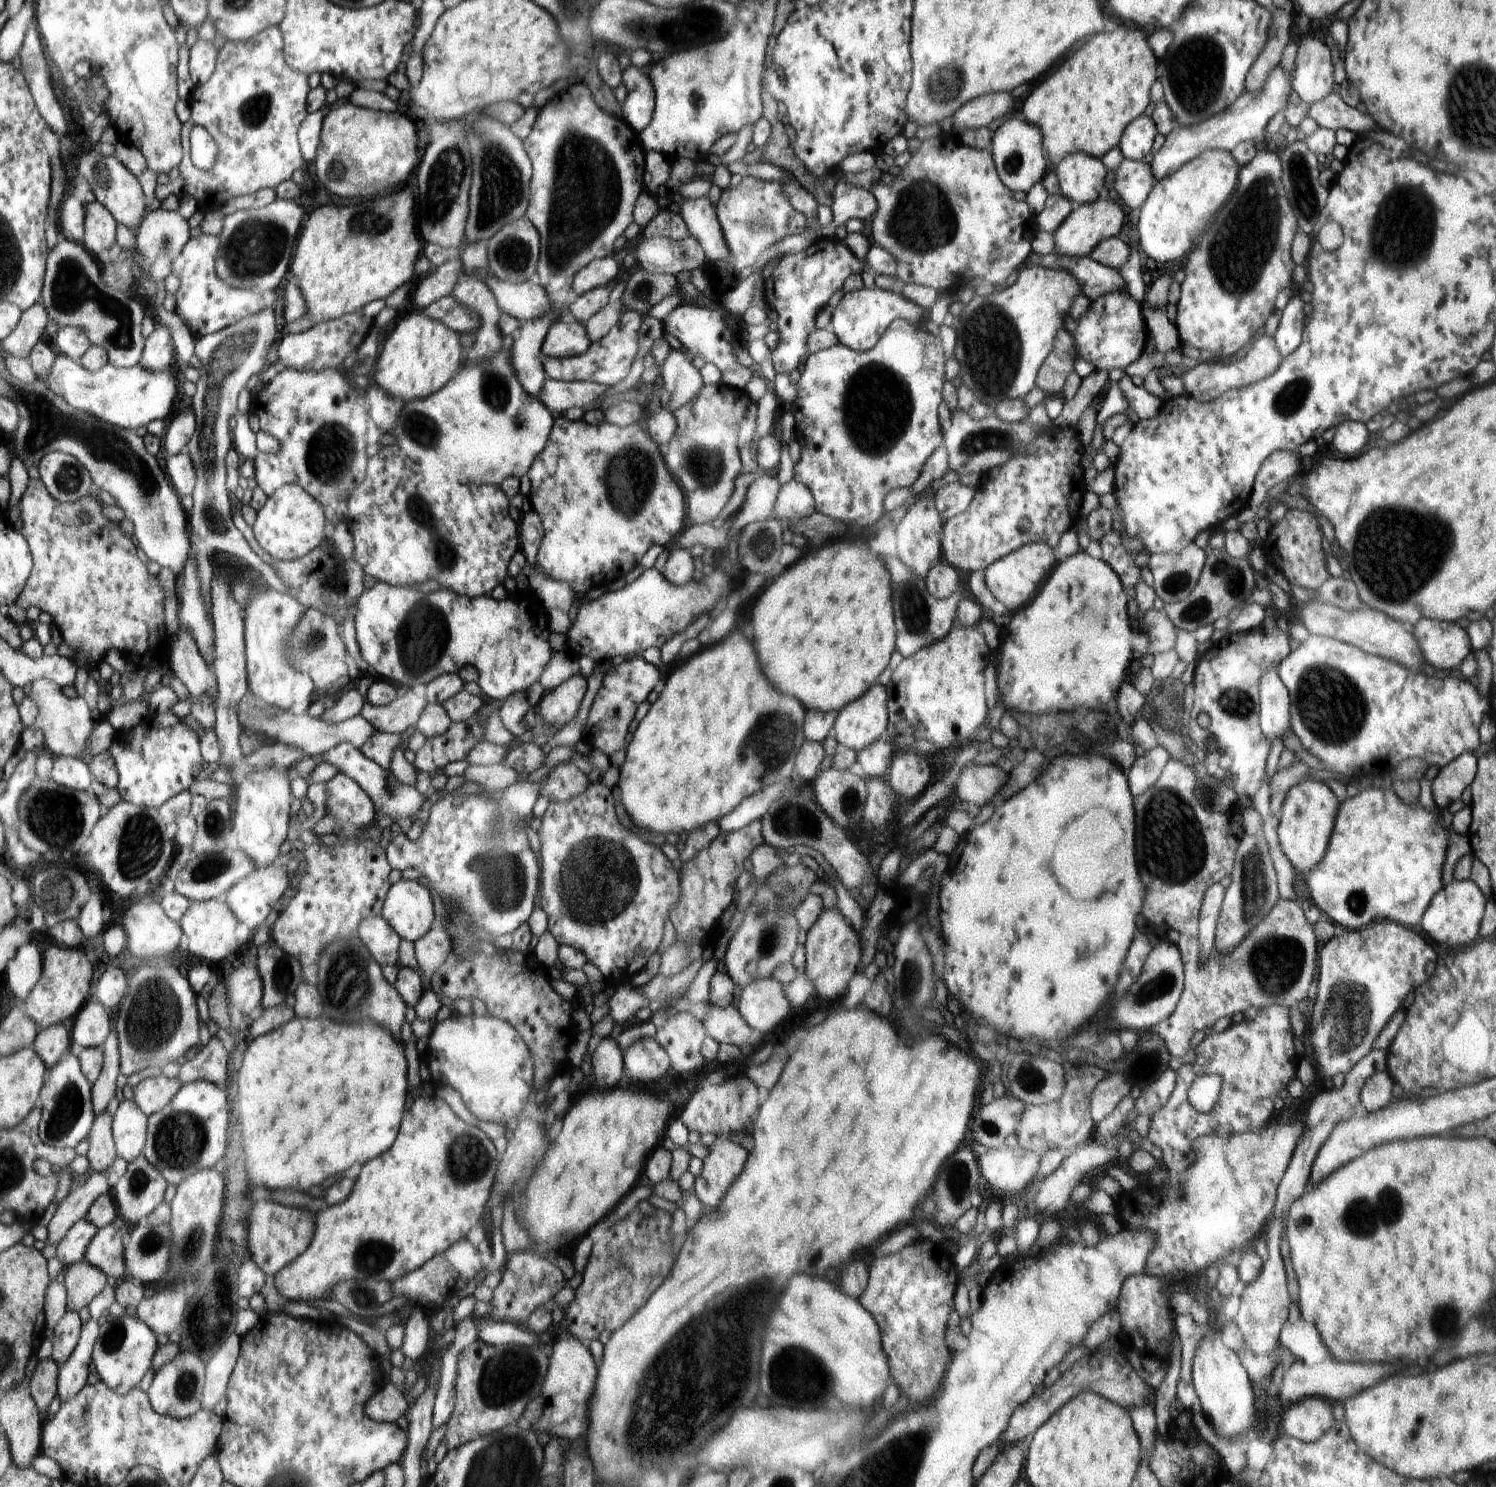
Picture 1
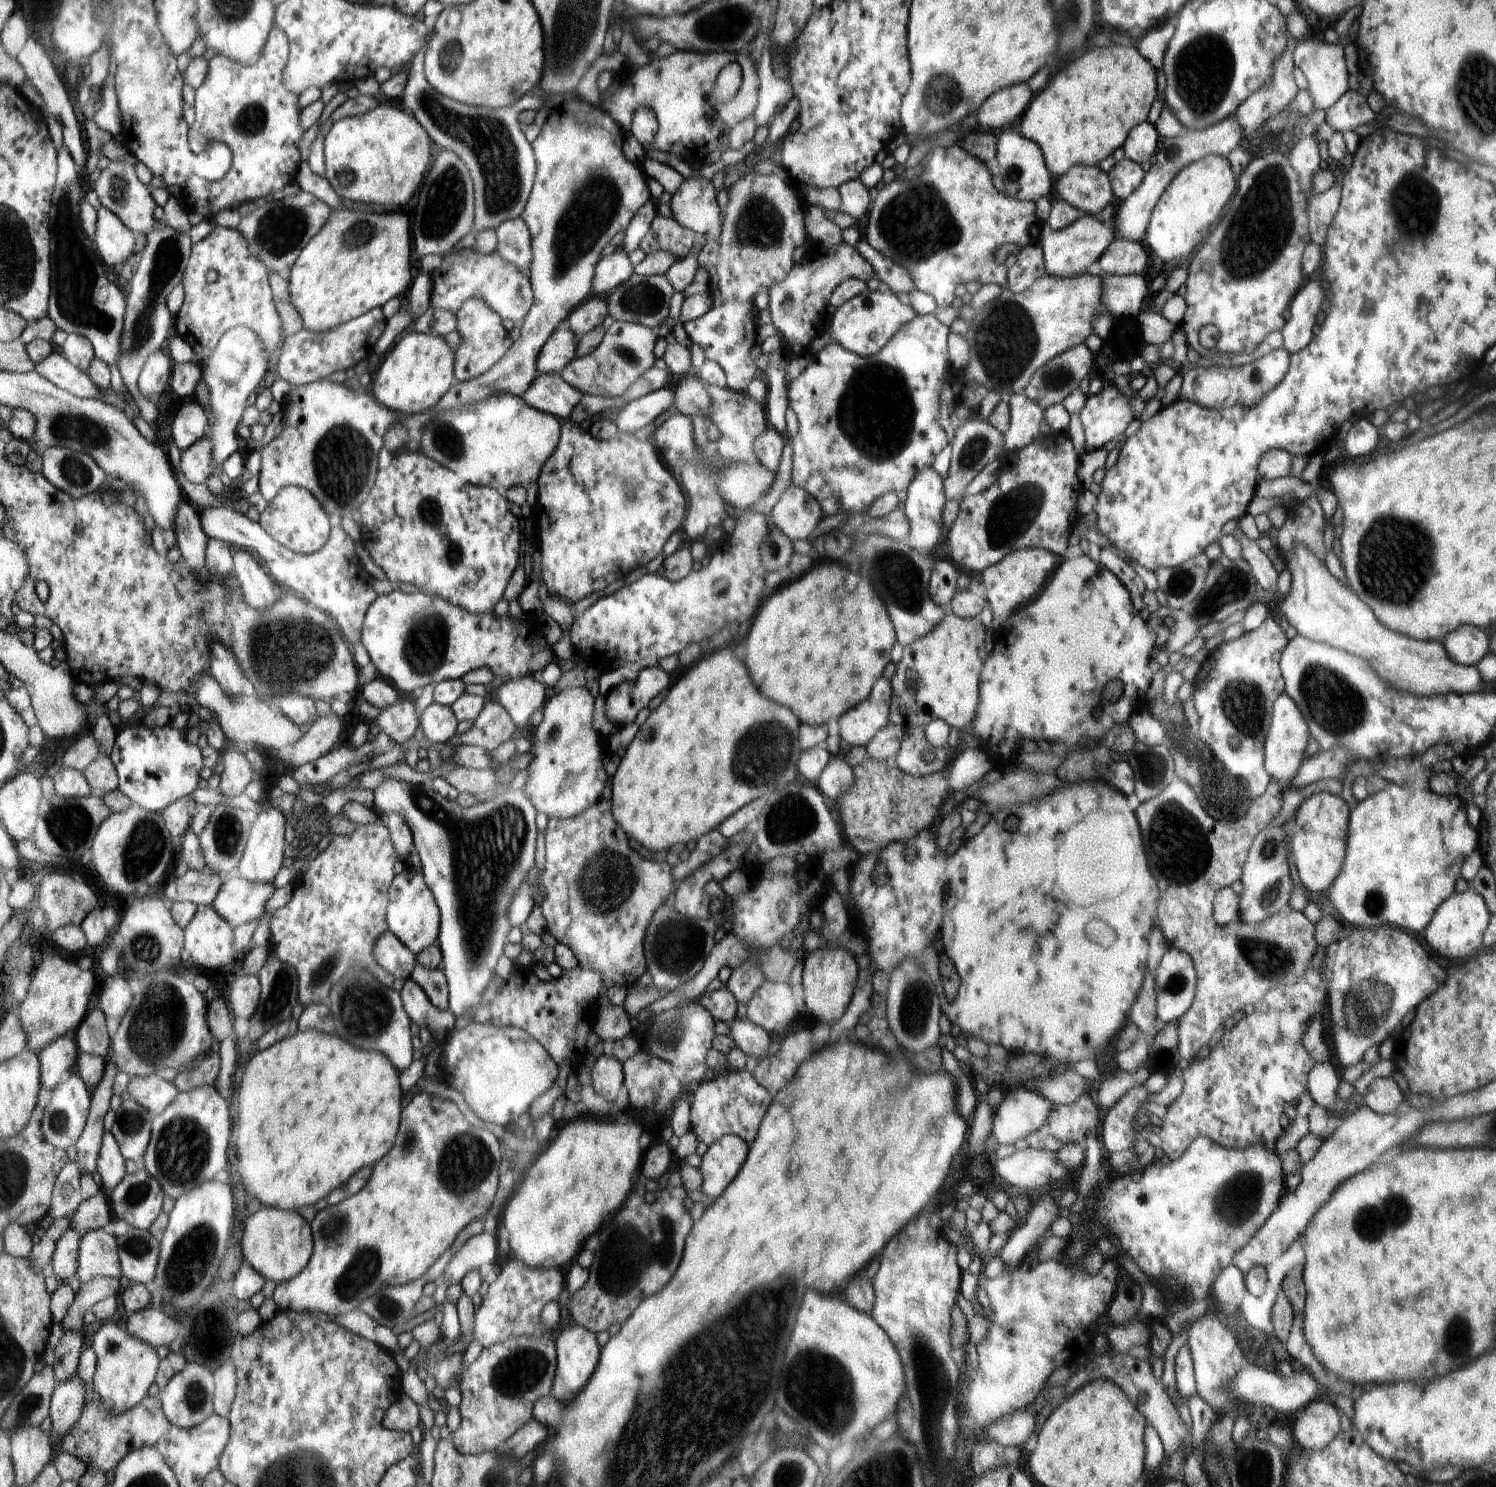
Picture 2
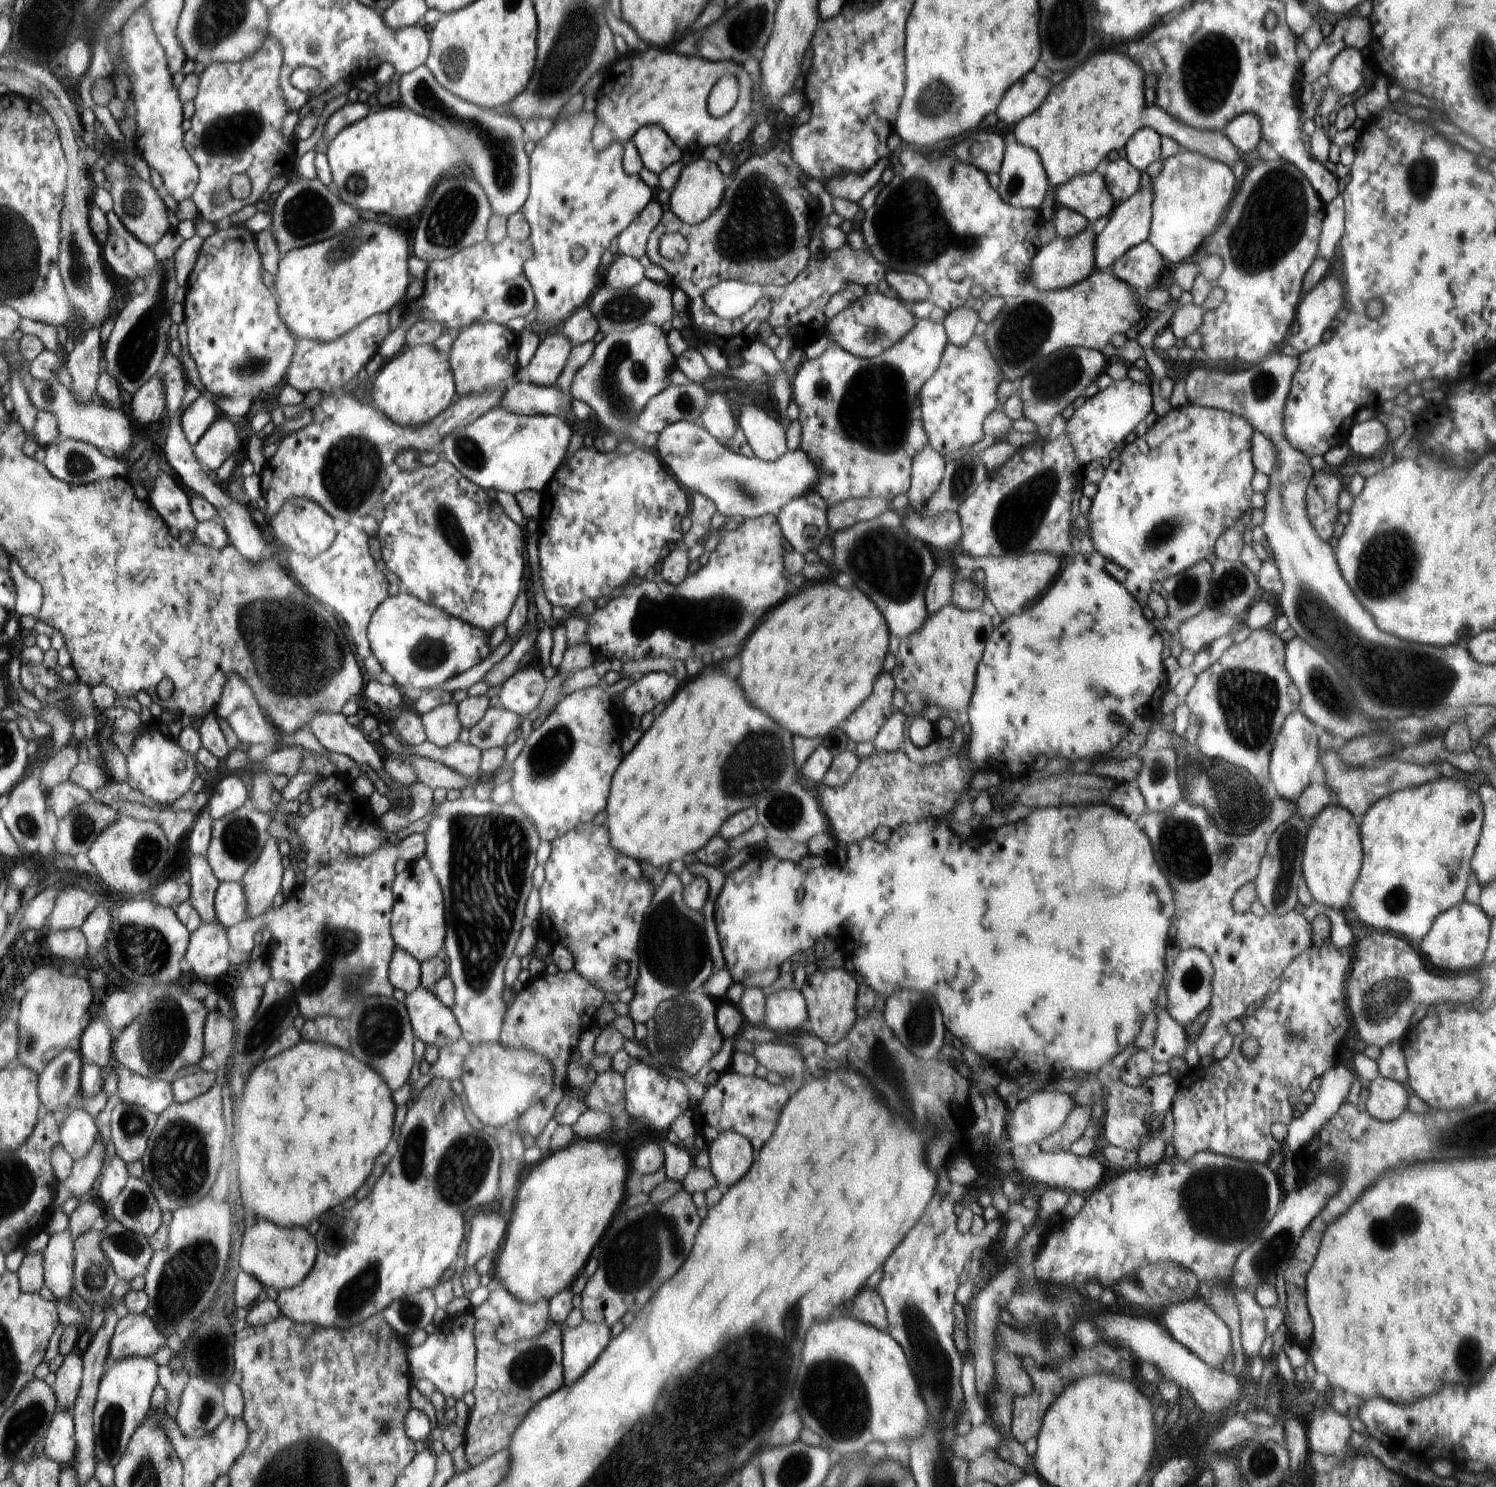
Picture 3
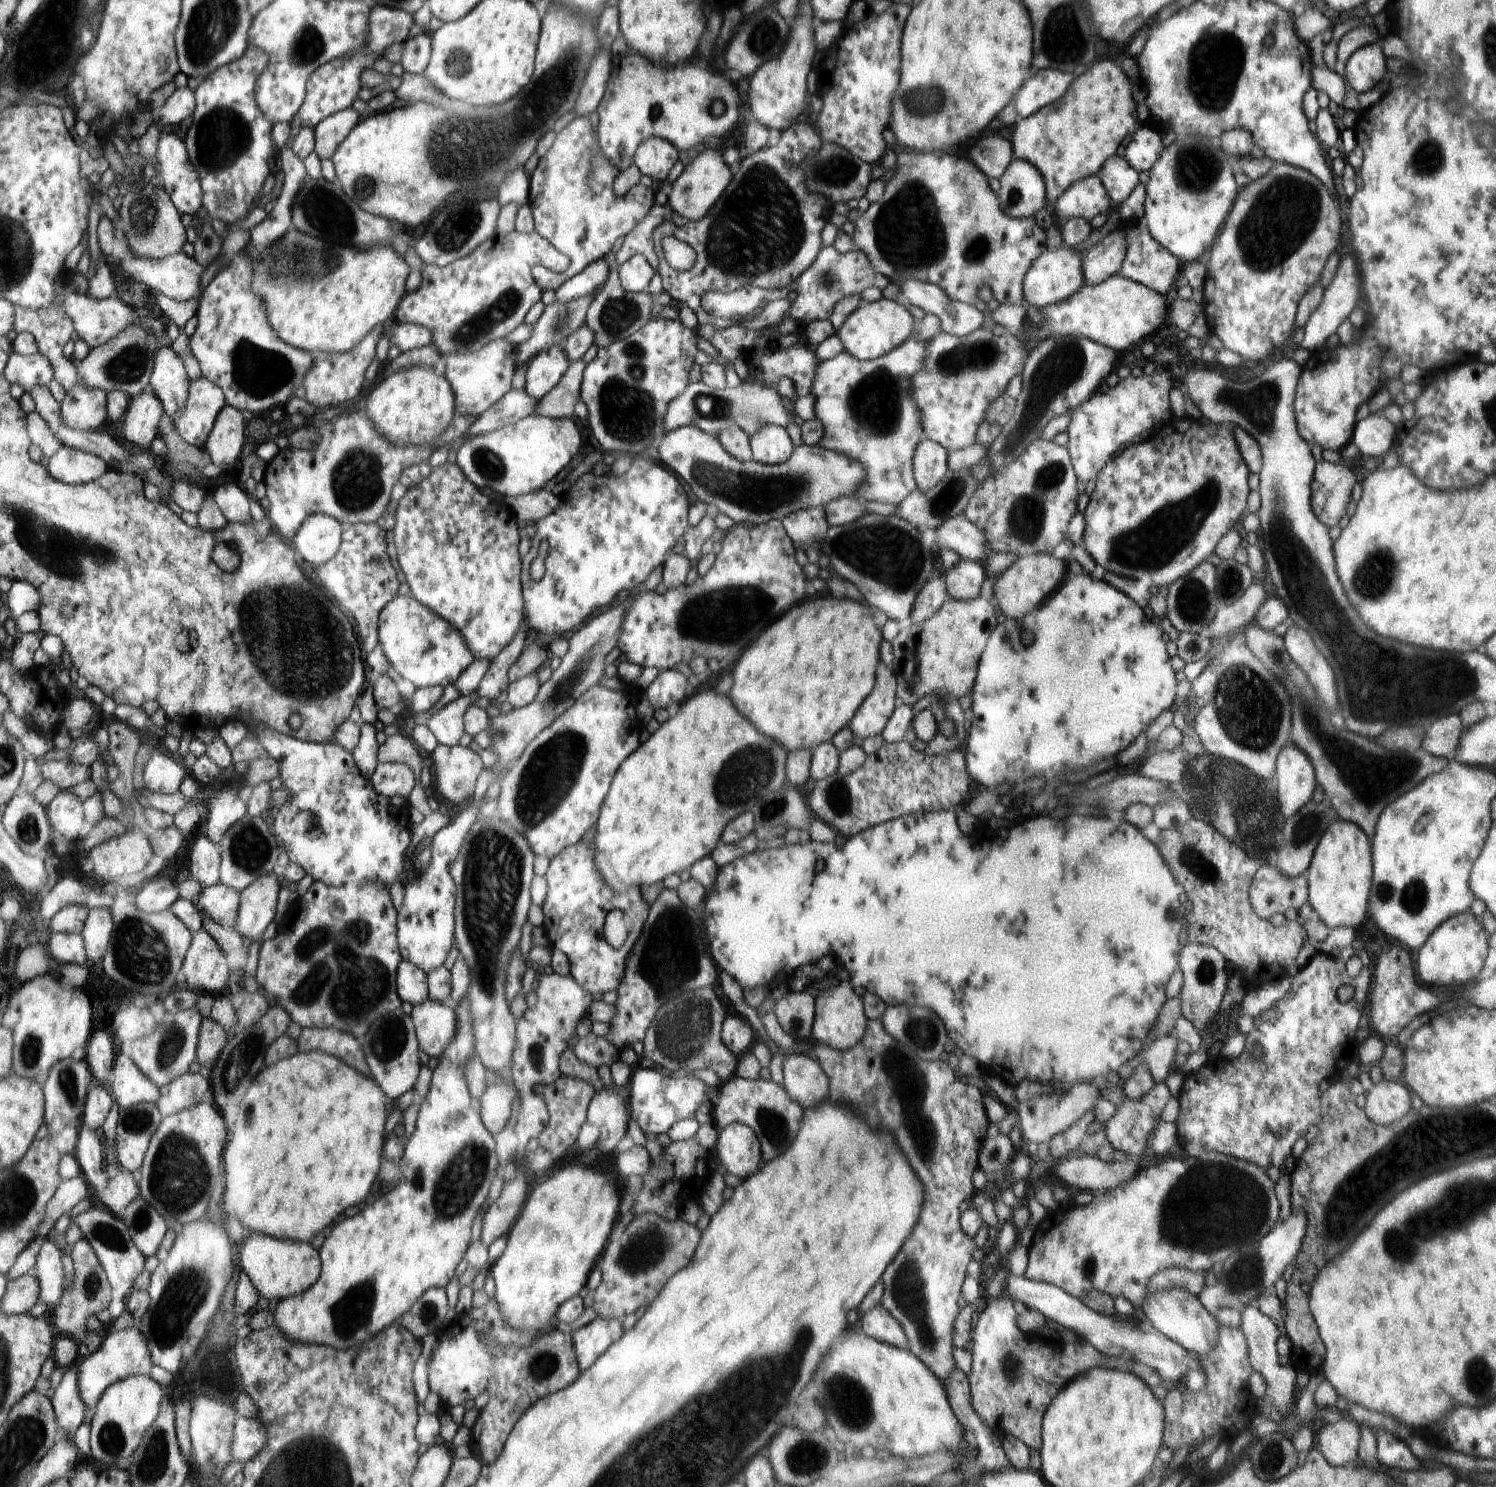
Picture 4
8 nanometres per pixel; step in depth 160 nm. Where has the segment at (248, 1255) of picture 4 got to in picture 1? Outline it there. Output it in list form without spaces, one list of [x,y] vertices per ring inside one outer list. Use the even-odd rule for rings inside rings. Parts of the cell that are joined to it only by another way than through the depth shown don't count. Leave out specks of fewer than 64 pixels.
[[[268,1202],[264,1210],[252,1210],[249,1221],[251,1260],[265,1274],[276,1276],[311,1246],[316,1228],[316,1213],[305,1208],[290,1208],[290,1206]]]

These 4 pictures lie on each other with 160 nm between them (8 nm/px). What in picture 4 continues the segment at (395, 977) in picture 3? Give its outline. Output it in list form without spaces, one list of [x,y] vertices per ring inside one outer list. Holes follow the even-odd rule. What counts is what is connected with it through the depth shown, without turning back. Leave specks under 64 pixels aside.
[[[407,960],[399,964],[399,993],[404,1002],[410,1002],[413,1006],[430,1000],[427,974]]]

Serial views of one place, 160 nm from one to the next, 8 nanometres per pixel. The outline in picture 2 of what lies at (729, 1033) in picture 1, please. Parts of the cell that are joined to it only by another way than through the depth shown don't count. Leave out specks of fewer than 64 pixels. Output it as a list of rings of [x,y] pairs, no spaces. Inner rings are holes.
[[[734,1019],[730,1028],[730,1036],[740,1050],[743,1050],[747,1056],[756,1056],[764,1058],[768,1056],[771,1037],[757,1024],[748,1019]]]

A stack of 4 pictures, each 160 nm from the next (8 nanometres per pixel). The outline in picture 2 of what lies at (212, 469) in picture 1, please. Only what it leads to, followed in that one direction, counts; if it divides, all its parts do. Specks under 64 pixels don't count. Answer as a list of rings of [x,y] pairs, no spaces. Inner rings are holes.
[[[238,325],[226,332],[220,339],[219,347],[204,366],[204,379],[207,381],[211,396],[208,414],[212,418],[212,425],[204,439],[212,439],[215,444],[215,459],[219,470],[230,454],[243,449],[236,427],[241,421],[248,396],[252,392],[257,392],[256,388],[263,384],[266,366],[268,366],[268,354],[264,350],[259,335],[254,332],[254,329],[244,325]]]

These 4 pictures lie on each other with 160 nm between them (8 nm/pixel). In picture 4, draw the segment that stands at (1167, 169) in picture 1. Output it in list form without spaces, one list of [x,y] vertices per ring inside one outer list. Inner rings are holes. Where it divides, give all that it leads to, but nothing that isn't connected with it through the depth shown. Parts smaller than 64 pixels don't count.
[[[1123,223],[1119,228],[1108,233],[1104,240],[1090,246],[1082,256],[1085,284],[1098,286],[1111,276],[1120,275],[1125,259],[1127,242]]]

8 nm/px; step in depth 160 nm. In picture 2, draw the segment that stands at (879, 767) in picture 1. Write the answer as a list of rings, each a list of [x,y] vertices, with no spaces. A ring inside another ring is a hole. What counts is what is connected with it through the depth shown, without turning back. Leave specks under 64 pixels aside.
[[[900,725],[883,726],[865,746],[867,756],[875,761],[893,761],[899,753],[905,728]]]

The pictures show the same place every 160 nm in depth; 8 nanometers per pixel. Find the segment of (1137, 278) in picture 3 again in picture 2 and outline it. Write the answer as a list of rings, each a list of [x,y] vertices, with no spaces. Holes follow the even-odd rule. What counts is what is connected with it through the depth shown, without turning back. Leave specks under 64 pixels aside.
[[[1116,239],[1103,252],[1098,266],[1106,275],[1141,275],[1146,268],[1146,258],[1140,243]]]

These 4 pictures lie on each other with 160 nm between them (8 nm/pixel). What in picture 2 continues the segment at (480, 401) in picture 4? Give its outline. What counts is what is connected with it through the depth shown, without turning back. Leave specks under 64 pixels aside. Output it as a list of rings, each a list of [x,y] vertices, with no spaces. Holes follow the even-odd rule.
[[[469,298],[459,308],[456,315],[458,320],[455,330],[460,334],[461,341],[458,348],[454,350],[454,369],[456,382],[461,383],[486,374],[507,354],[506,338],[508,338],[508,332],[506,332],[505,324],[500,320],[501,316],[477,298]]]

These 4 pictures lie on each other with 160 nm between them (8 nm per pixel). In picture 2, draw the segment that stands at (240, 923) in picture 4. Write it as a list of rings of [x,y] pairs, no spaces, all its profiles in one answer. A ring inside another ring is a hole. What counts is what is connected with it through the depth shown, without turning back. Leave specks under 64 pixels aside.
[[[269,808],[260,814],[253,814],[252,821],[251,831],[236,873],[259,885],[270,884],[274,880],[274,876],[278,874],[278,870],[282,868],[282,858],[284,858],[284,848],[286,848],[284,815],[278,809]]]

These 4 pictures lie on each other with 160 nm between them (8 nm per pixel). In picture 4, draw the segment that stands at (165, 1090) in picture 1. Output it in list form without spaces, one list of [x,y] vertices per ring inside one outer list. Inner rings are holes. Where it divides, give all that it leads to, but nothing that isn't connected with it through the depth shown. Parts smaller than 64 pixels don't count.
[[[120,1055],[109,1085],[121,1108],[134,1107],[140,1103],[156,1103],[161,1099],[162,1089],[139,1067],[132,1056]]]

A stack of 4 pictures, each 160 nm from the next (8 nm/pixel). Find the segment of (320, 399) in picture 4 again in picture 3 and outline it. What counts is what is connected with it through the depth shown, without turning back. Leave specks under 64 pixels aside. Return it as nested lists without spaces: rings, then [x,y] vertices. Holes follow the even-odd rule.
[[[376,314],[352,328],[345,336],[332,342],[316,342],[308,338],[295,338],[295,357],[288,368],[286,383],[305,396],[310,390],[318,390],[322,396],[342,392],[342,387],[356,378],[362,368],[378,353],[384,338],[391,332],[389,314]]]

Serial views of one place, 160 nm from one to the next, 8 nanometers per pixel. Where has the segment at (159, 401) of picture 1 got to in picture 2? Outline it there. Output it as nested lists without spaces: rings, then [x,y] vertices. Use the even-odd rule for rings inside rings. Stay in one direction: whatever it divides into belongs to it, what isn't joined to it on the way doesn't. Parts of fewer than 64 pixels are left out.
[[[53,352],[49,357],[46,357],[46,360],[37,364],[37,371],[42,376],[48,377],[48,380],[54,384],[76,393],[82,398],[102,399],[122,410],[128,403],[112,388],[101,389],[88,373],[78,369],[66,355],[62,356],[60,352]]]

